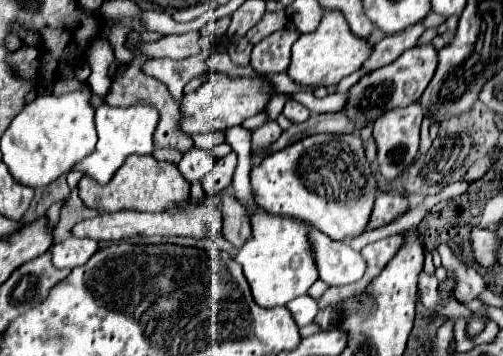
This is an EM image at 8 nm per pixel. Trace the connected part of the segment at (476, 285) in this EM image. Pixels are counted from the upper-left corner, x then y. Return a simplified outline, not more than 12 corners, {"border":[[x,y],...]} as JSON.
{"border":[[446,242],[438,246],[442,264],[456,276],[454,296],[460,302],[478,300],[484,278],[462,264]]}

